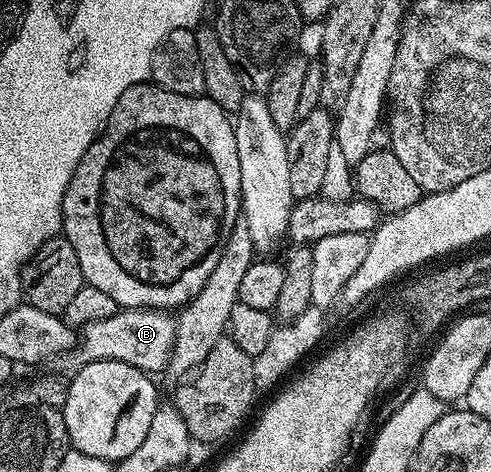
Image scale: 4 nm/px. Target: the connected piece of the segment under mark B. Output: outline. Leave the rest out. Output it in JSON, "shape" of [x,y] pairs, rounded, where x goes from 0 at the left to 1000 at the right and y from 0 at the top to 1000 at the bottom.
{"shape":[[[305,648],[244,653],[220,676],[167,693],[153,731],[132,752],[132,765],[145,780],[177,775],[183,767],[253,767],[293,788],[338,786],[356,735],[358,684],[358,667],[336,657],[310,657]]]}

